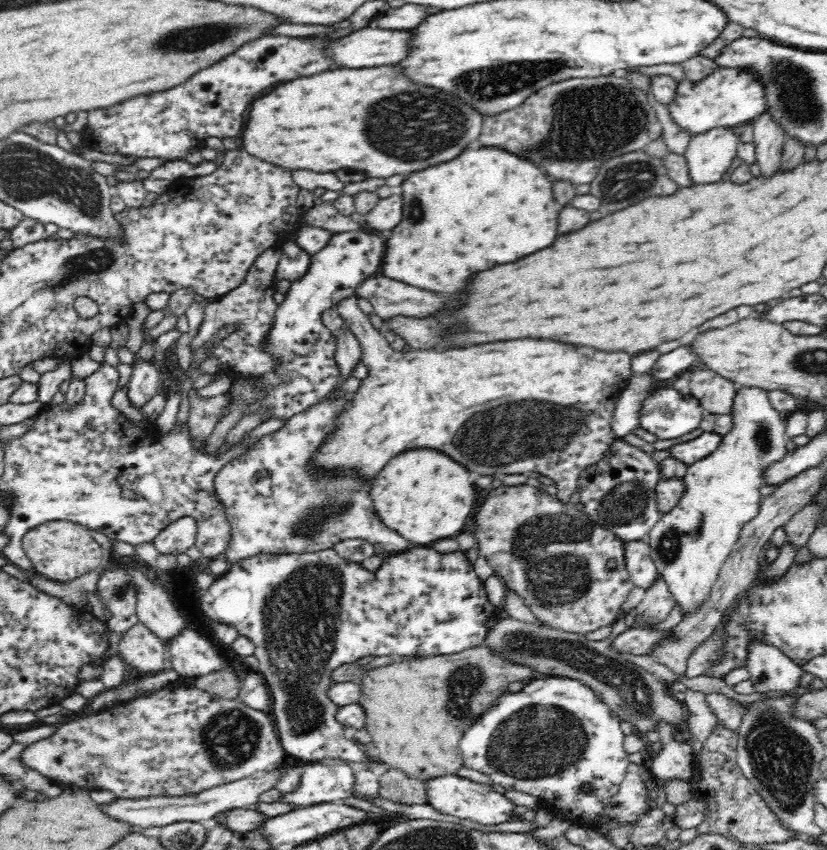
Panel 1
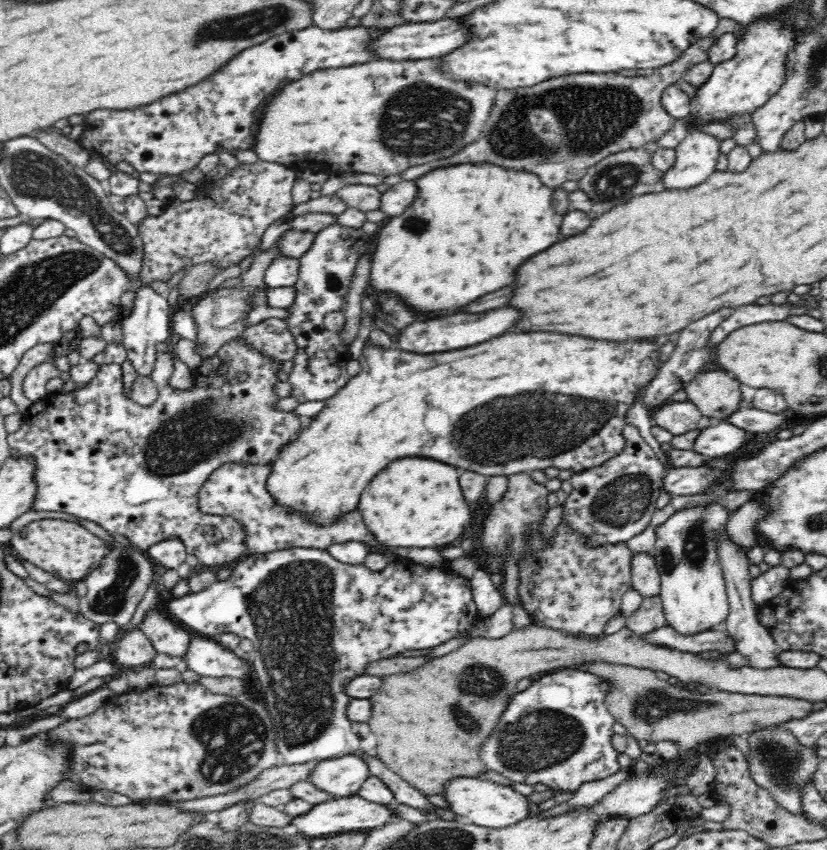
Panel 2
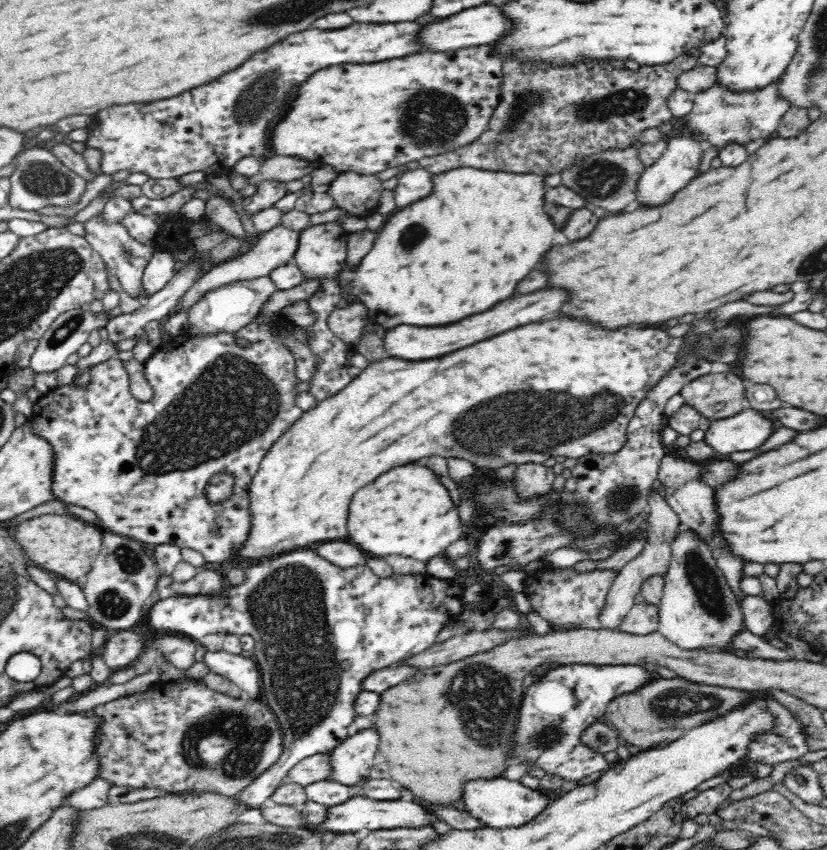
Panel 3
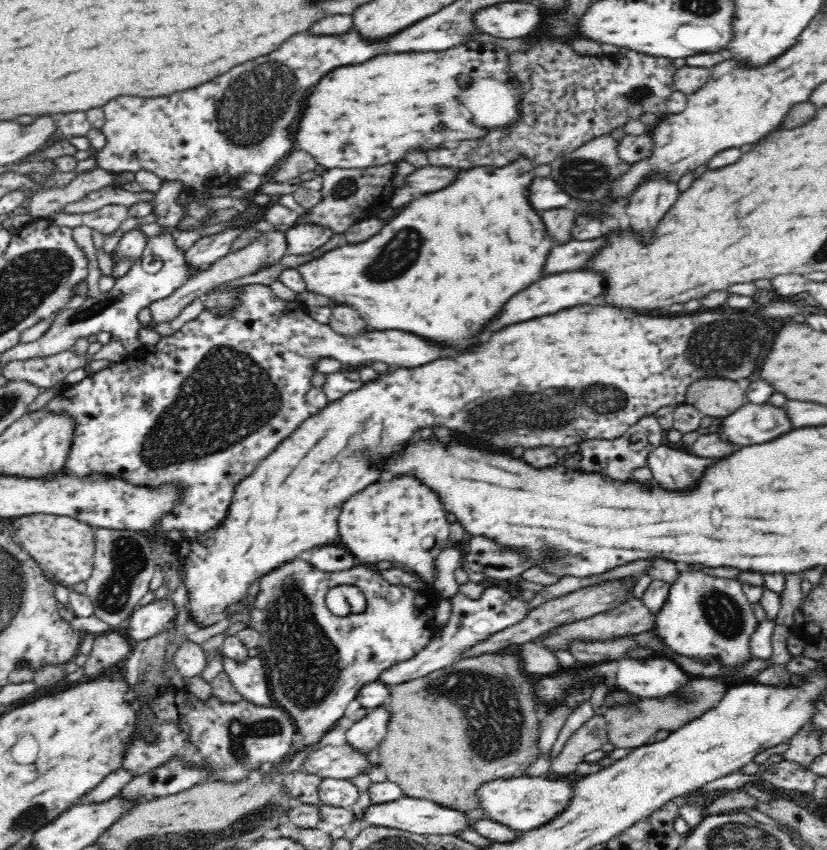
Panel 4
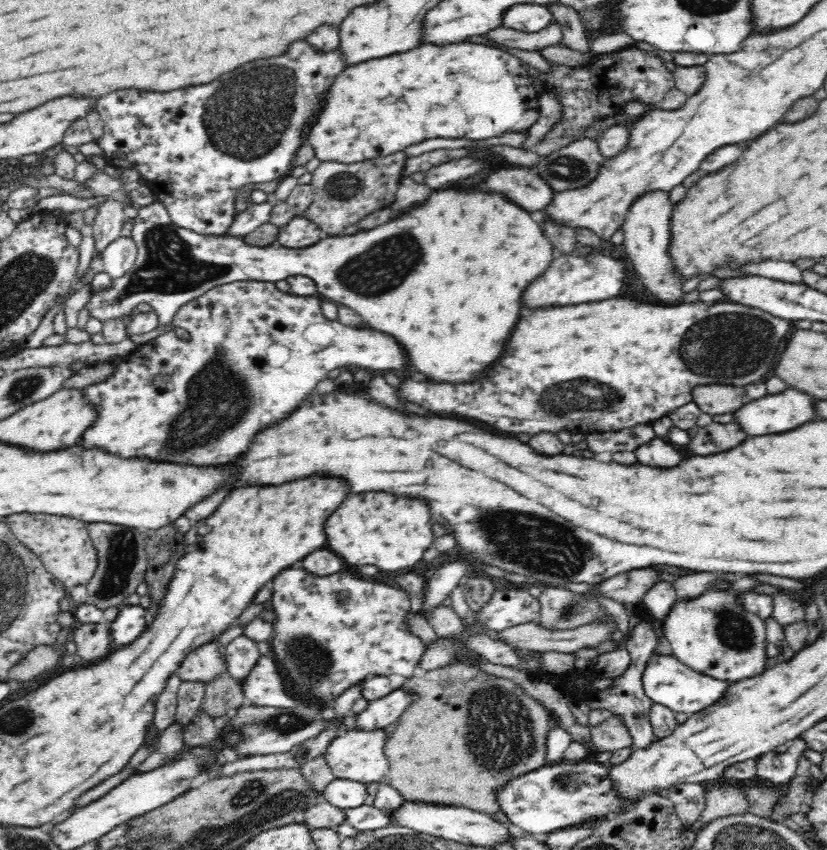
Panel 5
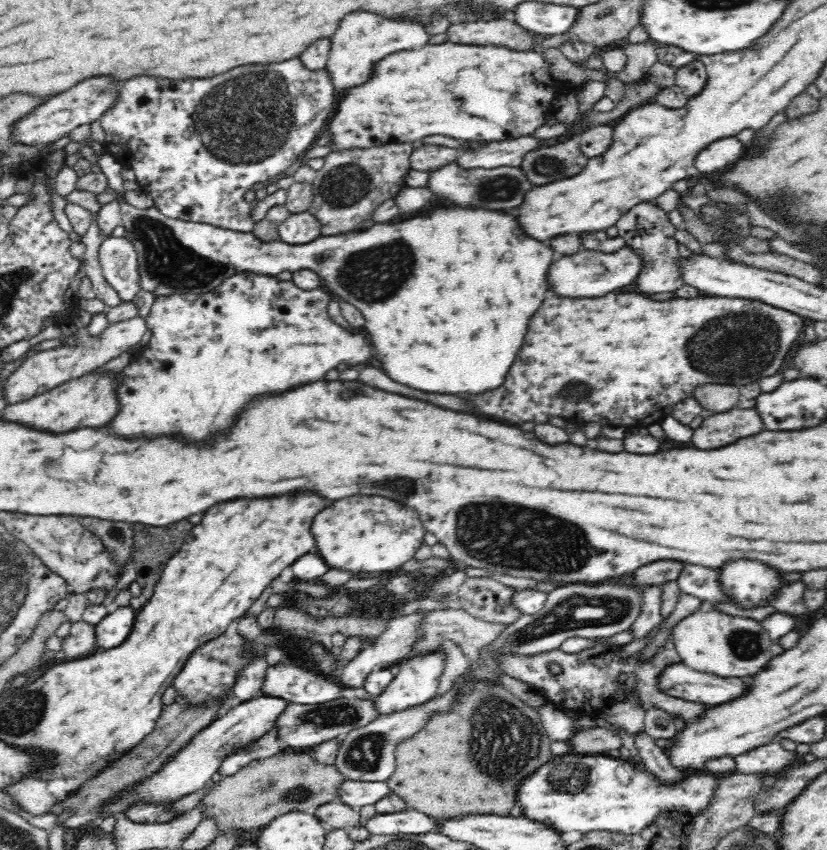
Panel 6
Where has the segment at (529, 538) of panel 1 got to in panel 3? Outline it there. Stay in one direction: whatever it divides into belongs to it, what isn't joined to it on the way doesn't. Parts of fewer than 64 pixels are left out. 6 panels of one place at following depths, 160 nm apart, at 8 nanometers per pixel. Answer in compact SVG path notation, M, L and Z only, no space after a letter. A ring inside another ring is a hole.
M522 464L514 474L514 490L526 500L534 496L547 496L552 490L554 478L554 472L542 464ZM545 563L545 566L538 570L538 573L525 578L524 593L528 596L531 608L537 612L544 620L547 620L551 628L556 627L572 627L598 630L601 628L600 611L606 604L608 591L611 589L612 583L618 574L618 570L613 568L596 568L590 572L578 572L573 569L573 566L556 568L550 563Z

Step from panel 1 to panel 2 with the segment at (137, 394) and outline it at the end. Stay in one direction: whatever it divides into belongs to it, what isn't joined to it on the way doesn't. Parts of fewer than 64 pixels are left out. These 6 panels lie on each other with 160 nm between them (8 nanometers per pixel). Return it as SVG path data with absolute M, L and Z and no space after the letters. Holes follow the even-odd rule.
M151 286L137 290L133 310L121 320L121 329L127 359L139 377L151 377L158 352L156 344L166 342L172 335L171 315L167 296L156 293Z

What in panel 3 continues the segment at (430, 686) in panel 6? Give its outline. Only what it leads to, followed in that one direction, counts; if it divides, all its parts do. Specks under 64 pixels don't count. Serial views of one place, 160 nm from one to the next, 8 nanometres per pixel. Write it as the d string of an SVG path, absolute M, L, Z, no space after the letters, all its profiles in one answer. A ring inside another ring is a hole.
M374 727L350 735L330 753L332 772L330 772L330 776L326 779L350 788L361 781L366 782L370 778L370 772L377 761L377 758L374 758L376 748L378 748L378 732L374 730Z

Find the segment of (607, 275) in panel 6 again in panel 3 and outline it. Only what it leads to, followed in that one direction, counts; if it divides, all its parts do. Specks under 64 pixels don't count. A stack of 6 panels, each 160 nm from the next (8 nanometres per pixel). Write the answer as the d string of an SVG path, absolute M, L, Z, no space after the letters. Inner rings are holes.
M540 290L540 292L534 292L534 294L508 298L508 300L496 304L492 310L488 310L484 314L464 318L456 324L434 326L434 328L430 328L430 326L396 326L392 330L383 330L384 348L389 356L404 358L404 360L438 358L438 356L444 356L448 352L458 350L458 348L464 348L464 346L470 346L474 342L480 342L480 340L492 338L496 334L502 334L506 330L512 330L516 326L538 322L546 314L558 312L566 300L568 300L568 294L564 290ZM278 314L273 317L262 317L258 315L251 323L235 333L220 333L208 335L202 339L191 338L190 333L175 337L175 339L166 344L165 349L155 351L145 364L145 373L149 384L153 386L154 398L150 402L142 403L132 397L129 389L128 371L125 363L118 358L112 358L93 366L91 373L91 382L88 387L81 388L78 385L56 386L48 392L43 393L34 403L34 412L32 417L28 418L28 424L31 424L32 433L50 443L52 453L55 456L55 468L52 469L52 494L60 502L82 506L92 510L102 524L108 528L108 532L132 538L137 542L147 545L174 544L180 548L192 548L202 554L207 565L211 567L222 566L237 555L237 552L248 542L250 530L252 530L252 515L249 509L249 495L245 493L252 482L254 475L258 474L260 464L264 455L272 448L287 431L300 419L304 412L295 404L297 397L294 391L294 384L298 384L298 377L295 373L295 358L288 351L288 347L282 345L280 340L274 335L274 328L280 326L291 327L293 335L302 343L306 343L306 335L302 327L291 326L286 320ZM218 473L230 473L235 478L235 492L227 501L221 503L210 503L204 495L204 488L208 480Z

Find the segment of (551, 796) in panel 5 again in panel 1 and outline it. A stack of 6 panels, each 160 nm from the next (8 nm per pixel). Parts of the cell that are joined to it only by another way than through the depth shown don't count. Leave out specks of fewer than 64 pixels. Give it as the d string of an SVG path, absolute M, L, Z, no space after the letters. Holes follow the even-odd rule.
M442 776L442 778L432 778L428 780L426 786L426 804L431 805L435 810L442 814L450 814L480 822L480 824L500 824L511 820L514 803L502 795L500 789L491 787L487 784L472 782L460 776Z

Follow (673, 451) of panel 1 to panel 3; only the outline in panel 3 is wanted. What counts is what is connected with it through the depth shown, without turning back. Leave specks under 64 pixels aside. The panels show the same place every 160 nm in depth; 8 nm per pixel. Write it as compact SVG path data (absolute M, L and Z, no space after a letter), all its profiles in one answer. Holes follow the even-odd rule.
M744 410L732 418L712 422L705 432L706 442L716 456L754 450L772 434L772 422L756 410Z

